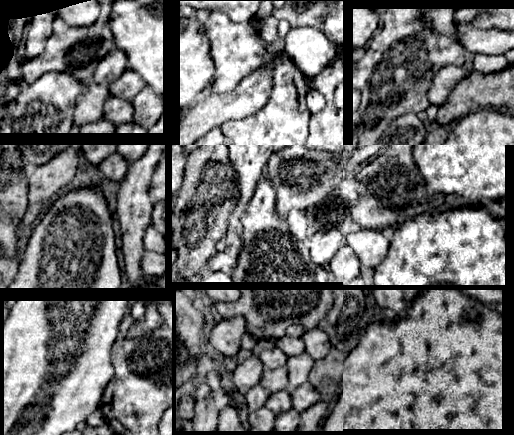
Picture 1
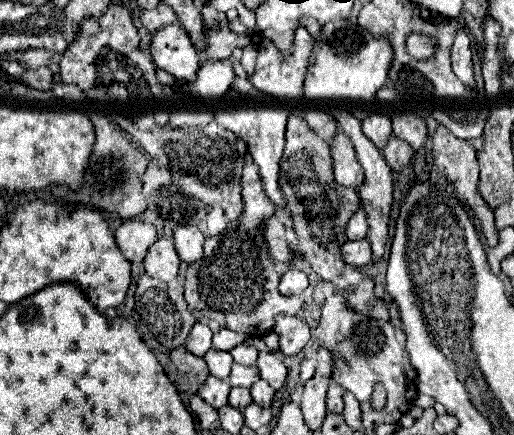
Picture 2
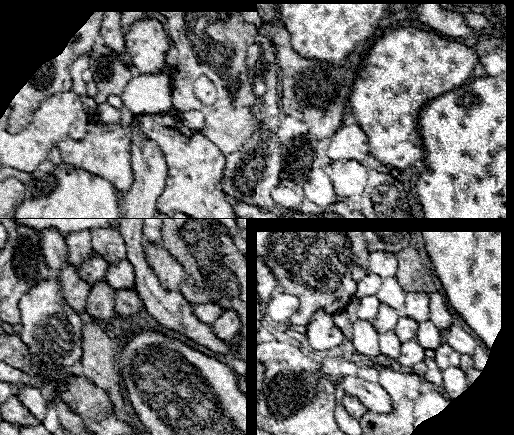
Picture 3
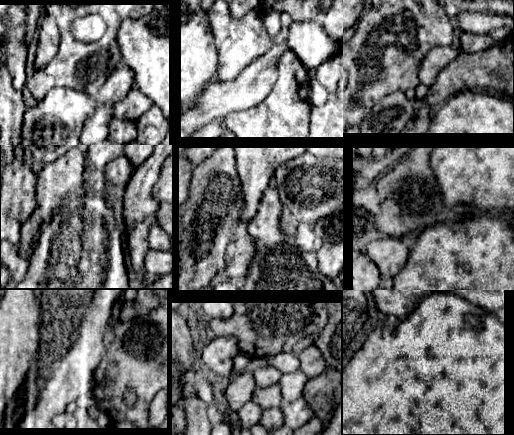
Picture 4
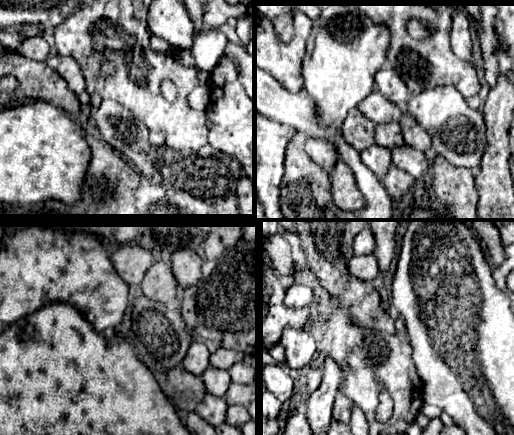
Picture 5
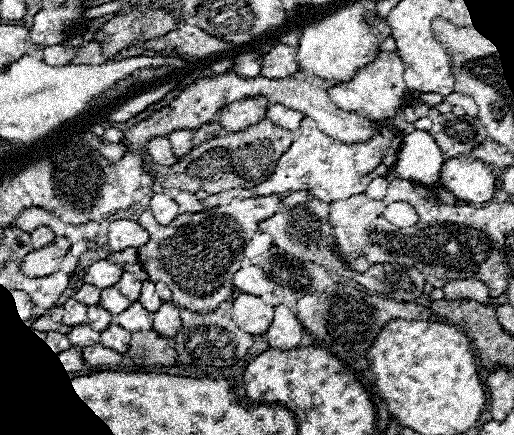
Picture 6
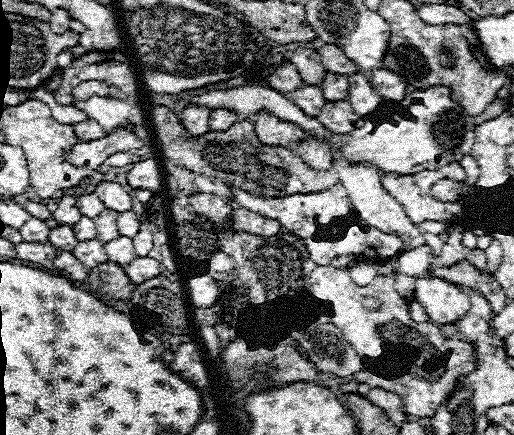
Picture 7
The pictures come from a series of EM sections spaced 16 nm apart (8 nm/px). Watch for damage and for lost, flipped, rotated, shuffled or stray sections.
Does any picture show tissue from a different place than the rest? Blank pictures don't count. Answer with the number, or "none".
none

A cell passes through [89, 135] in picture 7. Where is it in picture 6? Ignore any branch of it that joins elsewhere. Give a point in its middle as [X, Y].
[38, 239]

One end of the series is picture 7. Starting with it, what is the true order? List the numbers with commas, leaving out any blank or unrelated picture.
7, 5, 2, 4, 3, 1, 6

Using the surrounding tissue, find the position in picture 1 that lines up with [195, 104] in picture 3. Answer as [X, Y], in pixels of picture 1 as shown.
[329, 94]

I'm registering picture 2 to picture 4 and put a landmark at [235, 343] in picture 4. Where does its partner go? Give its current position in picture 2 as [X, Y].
[276, 321]

